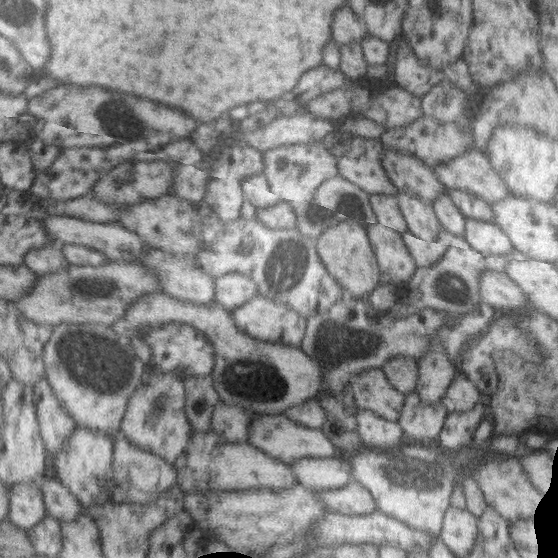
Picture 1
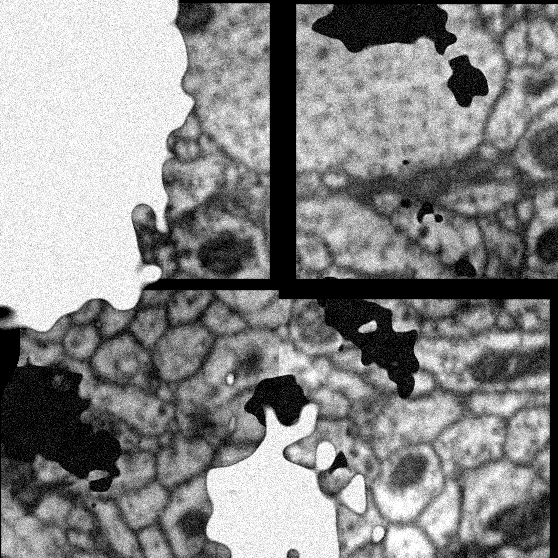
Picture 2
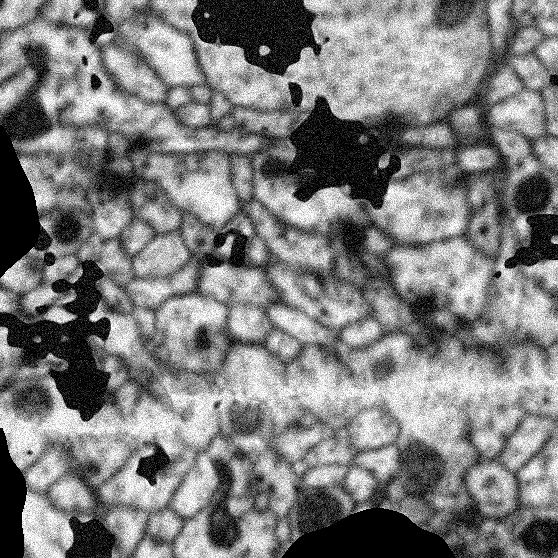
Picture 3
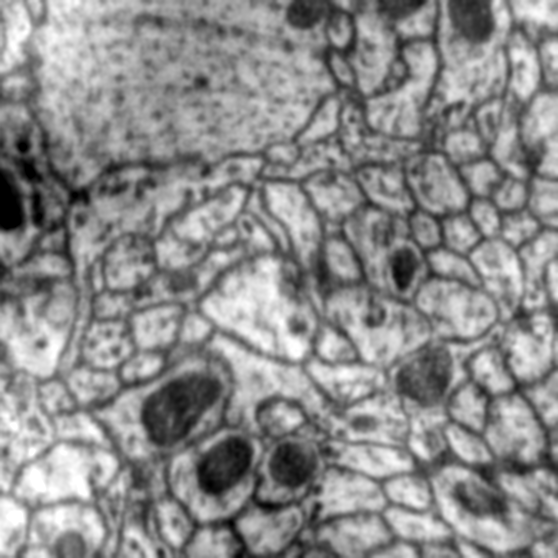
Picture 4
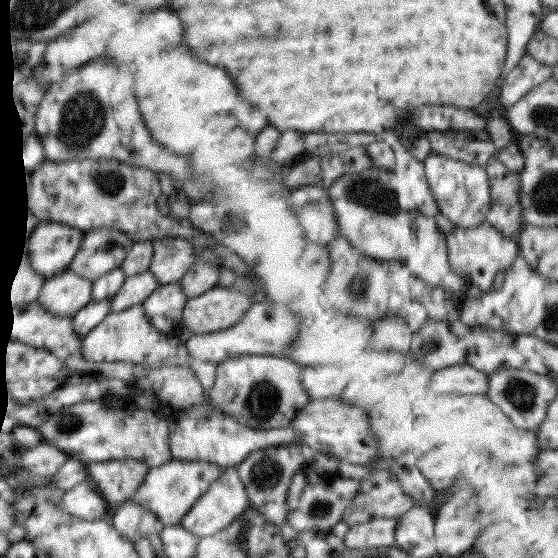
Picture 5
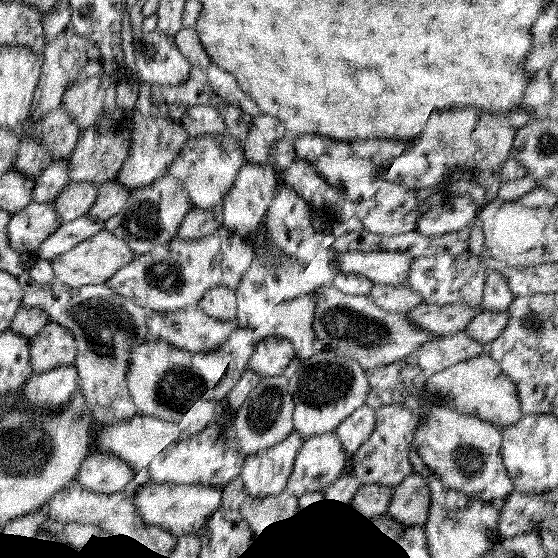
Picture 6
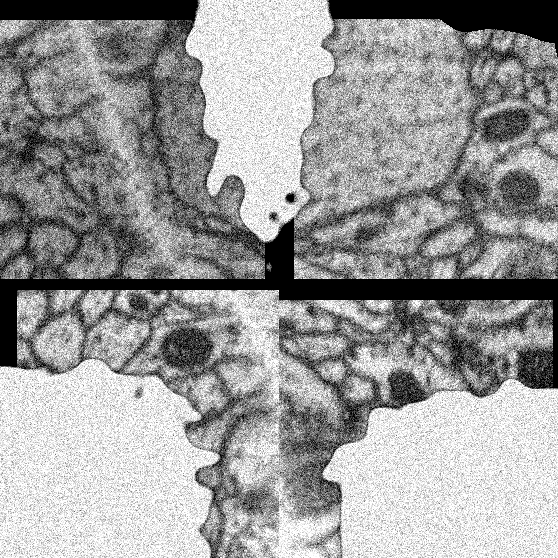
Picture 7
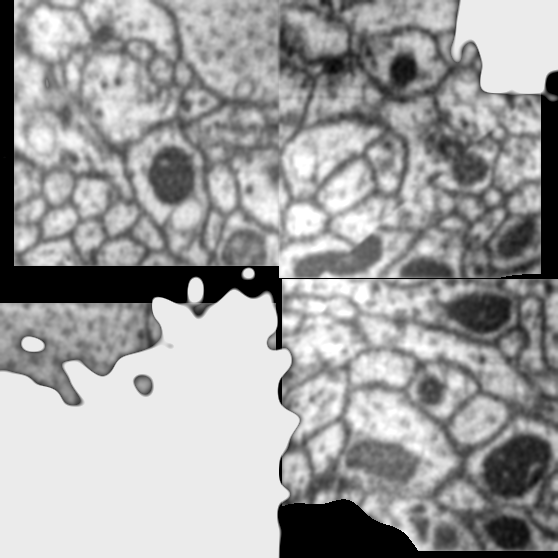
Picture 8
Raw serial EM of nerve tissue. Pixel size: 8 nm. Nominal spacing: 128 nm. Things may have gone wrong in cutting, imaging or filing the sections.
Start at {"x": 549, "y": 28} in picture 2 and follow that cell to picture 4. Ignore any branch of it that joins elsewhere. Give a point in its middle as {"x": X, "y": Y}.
{"x": 18, "y": 27}

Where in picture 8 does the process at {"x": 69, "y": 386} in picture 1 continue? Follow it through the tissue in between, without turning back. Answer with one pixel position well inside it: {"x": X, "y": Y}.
{"x": 307, "y": 409}

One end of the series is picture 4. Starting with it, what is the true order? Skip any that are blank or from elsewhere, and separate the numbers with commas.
4, 6, 1, 7, 2, 8, 5, 3

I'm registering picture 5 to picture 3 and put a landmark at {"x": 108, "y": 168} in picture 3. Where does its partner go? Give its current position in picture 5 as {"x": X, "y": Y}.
{"x": 157, "y": 221}

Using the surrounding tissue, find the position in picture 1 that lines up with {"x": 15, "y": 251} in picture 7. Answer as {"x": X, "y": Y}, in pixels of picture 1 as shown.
{"x": 466, "y": 213}

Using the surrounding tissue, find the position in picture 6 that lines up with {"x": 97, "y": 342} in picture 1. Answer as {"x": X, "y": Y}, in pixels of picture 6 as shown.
{"x": 324, "y": 366}

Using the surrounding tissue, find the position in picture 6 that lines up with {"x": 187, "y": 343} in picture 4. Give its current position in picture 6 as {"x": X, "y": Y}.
{"x": 370, "y": 289}

